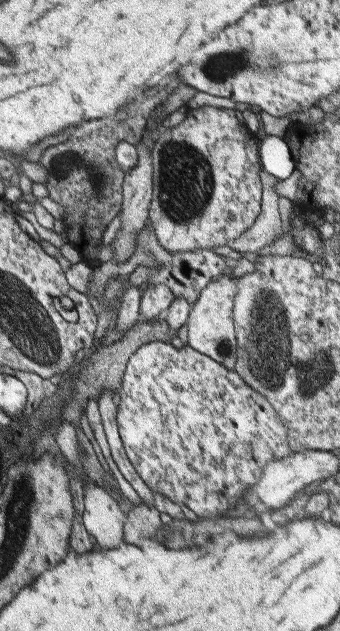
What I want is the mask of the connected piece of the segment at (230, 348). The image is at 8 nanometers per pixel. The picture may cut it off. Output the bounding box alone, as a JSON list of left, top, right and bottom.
[187,275,238,370]

